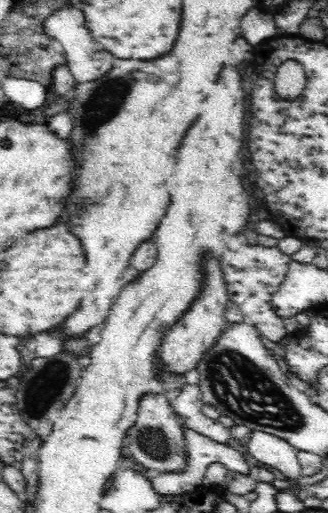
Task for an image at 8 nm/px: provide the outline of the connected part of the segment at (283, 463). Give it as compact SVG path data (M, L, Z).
M251 430L248 453L257 461L278 469L287 479L296 481L303 476L296 449L285 439L259 430Z

